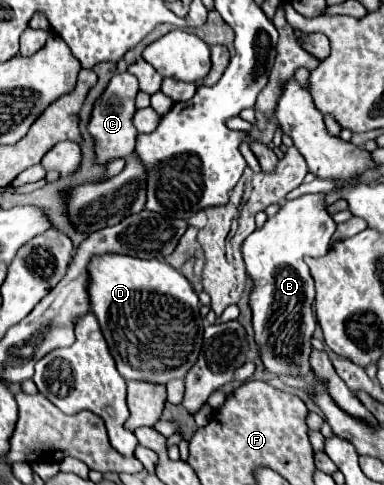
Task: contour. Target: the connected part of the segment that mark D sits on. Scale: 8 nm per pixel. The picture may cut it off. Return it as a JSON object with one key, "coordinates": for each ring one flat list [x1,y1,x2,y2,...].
{"coordinates":[[101,254,89,262,89,306,97,316,101,332,109,344,117,370,125,380,147,380,167,384,173,378,183,378,195,364,203,344,203,320,199,314,197,294,187,278,173,266,155,258,141,260,125,254]]}

